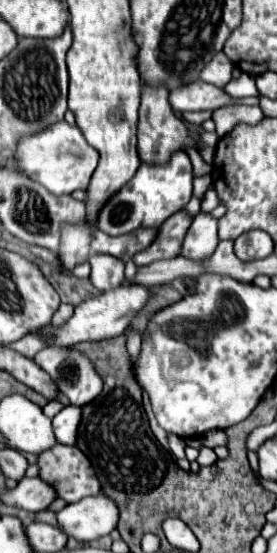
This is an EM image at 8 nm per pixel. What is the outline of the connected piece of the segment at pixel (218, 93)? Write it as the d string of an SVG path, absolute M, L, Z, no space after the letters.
M194 81L194 83L170 93L170 105L176 113L214 111L224 105L258 105L258 97L234 99L220 87L214 87L204 81Z

